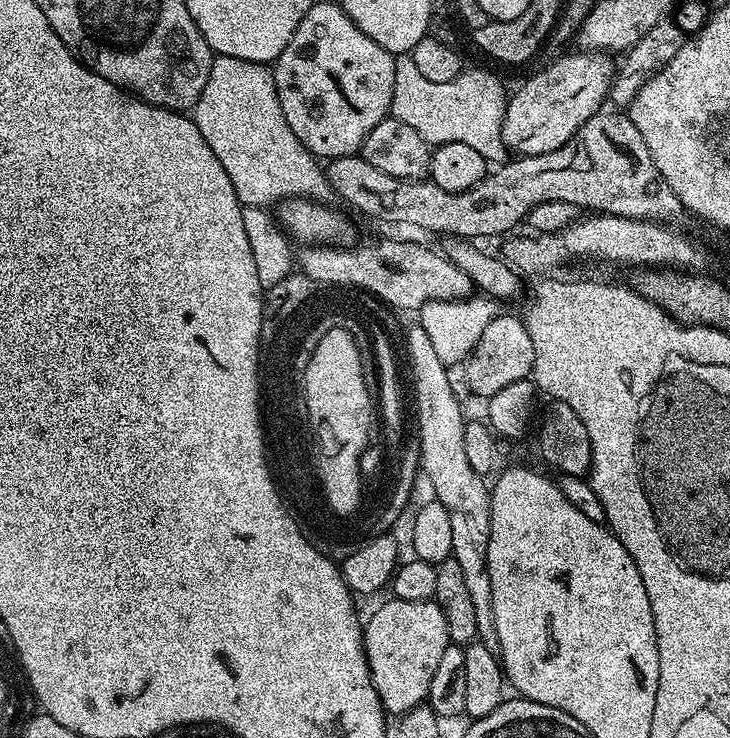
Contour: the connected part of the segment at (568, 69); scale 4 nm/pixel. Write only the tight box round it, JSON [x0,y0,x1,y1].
[500,51,614,156]

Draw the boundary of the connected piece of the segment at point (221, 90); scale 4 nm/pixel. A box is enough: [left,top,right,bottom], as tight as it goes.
[194,56,333,208]

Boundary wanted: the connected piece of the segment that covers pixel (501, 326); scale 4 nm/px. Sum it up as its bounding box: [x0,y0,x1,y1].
[465,314,534,400]

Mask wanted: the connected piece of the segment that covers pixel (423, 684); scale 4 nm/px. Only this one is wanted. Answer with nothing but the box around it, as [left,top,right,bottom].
[363,598,450,718]

